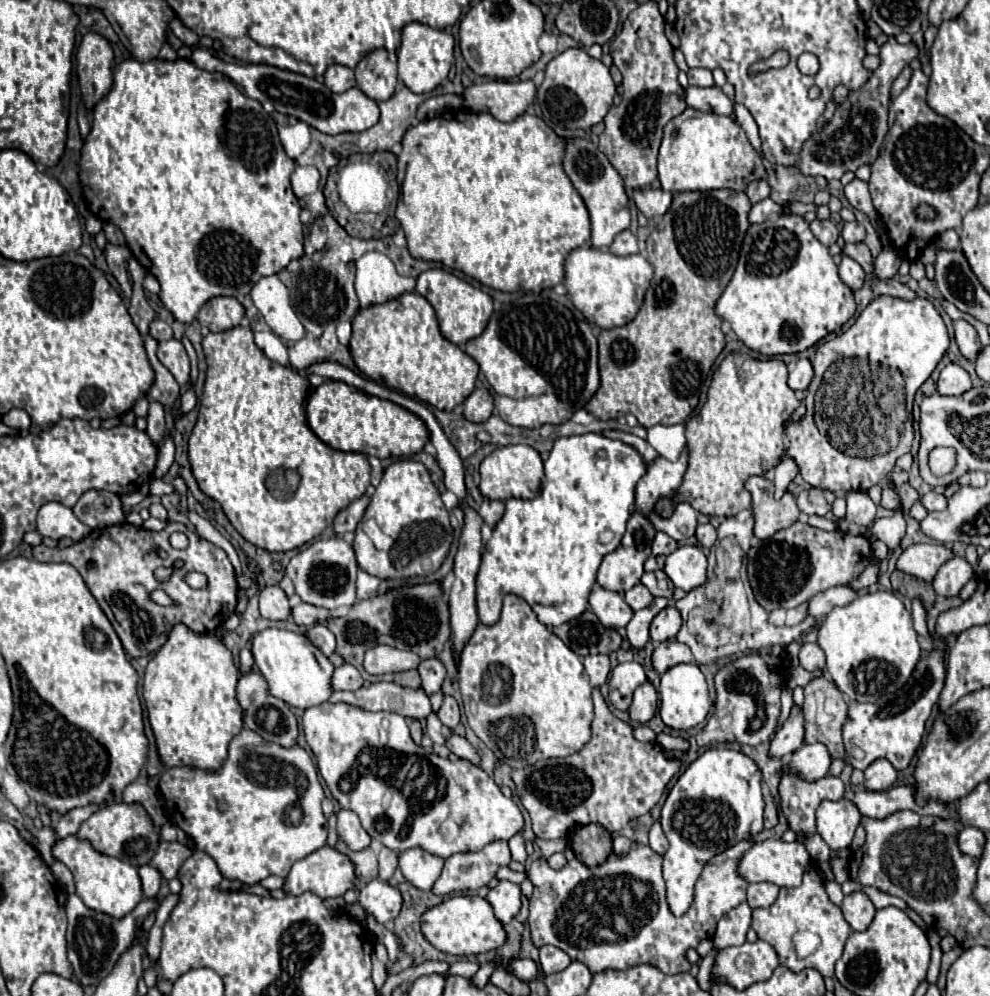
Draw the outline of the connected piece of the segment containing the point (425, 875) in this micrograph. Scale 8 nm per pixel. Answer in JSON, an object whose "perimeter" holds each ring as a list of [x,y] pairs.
{"perimeter":[[[408,848],[398,854],[398,868],[402,870],[404,878],[418,890],[430,890],[434,886],[434,880],[442,872],[442,864],[442,858],[430,856],[420,848]]]}

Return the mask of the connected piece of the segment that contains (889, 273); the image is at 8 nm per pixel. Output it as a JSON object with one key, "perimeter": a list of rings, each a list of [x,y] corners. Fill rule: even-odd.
{"perimeter":[[[884,248],[884,250],[876,256],[876,260],[874,260],[876,276],[882,278],[882,280],[892,278],[892,276],[898,272],[900,262],[902,262],[902,256],[900,256],[894,248]]]}

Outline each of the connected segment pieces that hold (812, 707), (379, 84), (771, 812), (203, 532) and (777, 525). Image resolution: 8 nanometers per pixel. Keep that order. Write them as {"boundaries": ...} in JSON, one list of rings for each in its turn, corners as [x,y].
{"boundaries":[[[[820,676],[808,682],[804,688],[806,700],[804,700],[804,716],[806,716],[806,744],[822,742],[830,748],[832,758],[844,758],[844,742],[842,742],[842,726],[848,720],[848,704],[844,700],[844,694],[836,688],[834,682]]],[[[384,48],[366,54],[356,66],[356,82],[368,98],[376,102],[388,100],[398,82],[394,54]]],[[[764,784],[764,800],[766,800],[766,808],[764,808],[764,828],[770,830],[778,824],[778,810],[776,810],[776,804],[774,804],[774,798],[770,796],[768,792],[768,786]]],[[[203,518],[203,525],[194,525],[199,536],[222,548],[228,555],[231,564],[234,567],[236,575],[242,573],[242,566],[237,550],[224,538],[219,531],[207,519]]],[[[750,476],[746,482],[746,490],[752,494],[752,512],[756,518],[754,534],[758,538],[770,538],[774,532],[792,526],[800,510],[796,506],[796,498],[786,492],[780,500],[774,500],[774,482],[764,476]]]]}

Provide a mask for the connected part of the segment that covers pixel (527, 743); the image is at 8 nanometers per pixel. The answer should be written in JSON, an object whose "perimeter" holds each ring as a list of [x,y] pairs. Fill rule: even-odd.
{"perimeter":[[[508,594],[504,598],[504,606],[502,606],[502,616],[494,626],[486,626],[482,622],[478,622],[474,634],[470,636],[470,640],[464,644],[464,648],[458,654],[458,684],[460,684],[460,694],[464,698],[464,714],[468,718],[470,728],[476,732],[476,736],[486,742],[488,748],[492,748],[492,752],[498,756],[498,760],[502,760],[504,764],[508,764],[510,768],[526,768],[538,760],[544,758],[556,758],[556,756],[570,756],[574,752],[578,752],[582,748],[582,744],[586,744],[586,740],[590,740],[590,720],[594,718],[592,712],[592,686],[588,682],[588,674],[582,666],[582,660],[578,654],[574,654],[552,630],[548,630],[544,624],[538,622],[534,610],[528,606],[526,600],[518,598],[516,594]],[[468,696],[472,696],[476,700],[476,708],[472,710],[468,704]]]}

